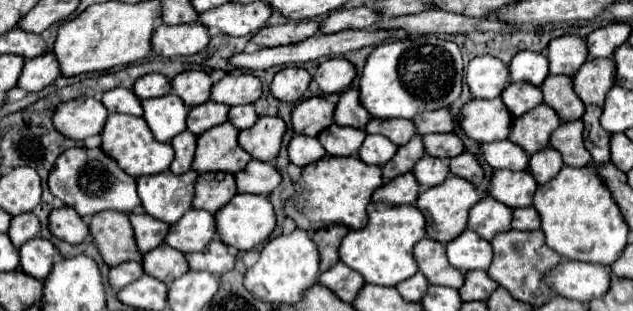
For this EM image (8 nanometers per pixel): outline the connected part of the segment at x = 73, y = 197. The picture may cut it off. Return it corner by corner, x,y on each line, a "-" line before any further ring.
69,148
59,158
49,174
49,190
55,198
75,208
79,216
89,218
103,210
133,212
141,202
137,196
137,180
123,172
109,154
101,148

